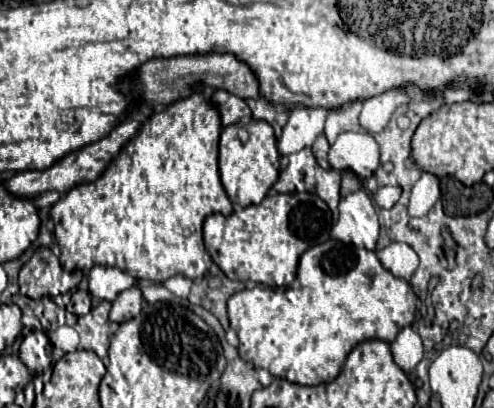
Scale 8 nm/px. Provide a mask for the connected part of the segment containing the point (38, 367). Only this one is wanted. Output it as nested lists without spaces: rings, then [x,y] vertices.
[[[37,330],[31,332],[23,338],[21,348],[19,348],[19,358],[21,362],[29,368],[33,374],[41,374],[51,366],[51,342],[45,332]]]

